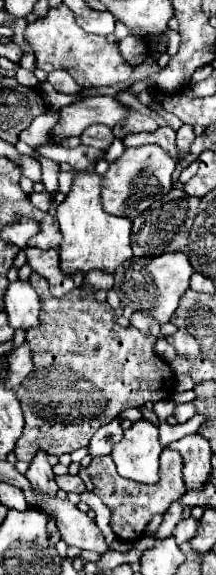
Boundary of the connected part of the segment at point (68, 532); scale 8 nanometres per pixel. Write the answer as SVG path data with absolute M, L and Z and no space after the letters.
M45 499L43 507L55 507L55 515L59 515L59 533L67 545L75 545L81 551L95 551L107 553L109 545L103 539L99 527L87 517L87 513L79 511L67 499Z

